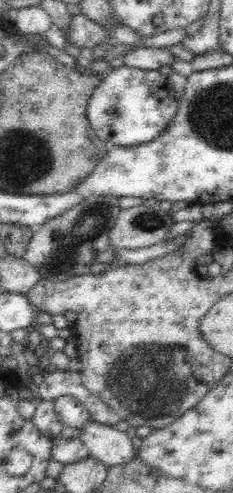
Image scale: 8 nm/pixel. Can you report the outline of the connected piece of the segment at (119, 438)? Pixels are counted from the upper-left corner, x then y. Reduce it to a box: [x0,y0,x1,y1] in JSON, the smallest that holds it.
[79,423,138,468]

